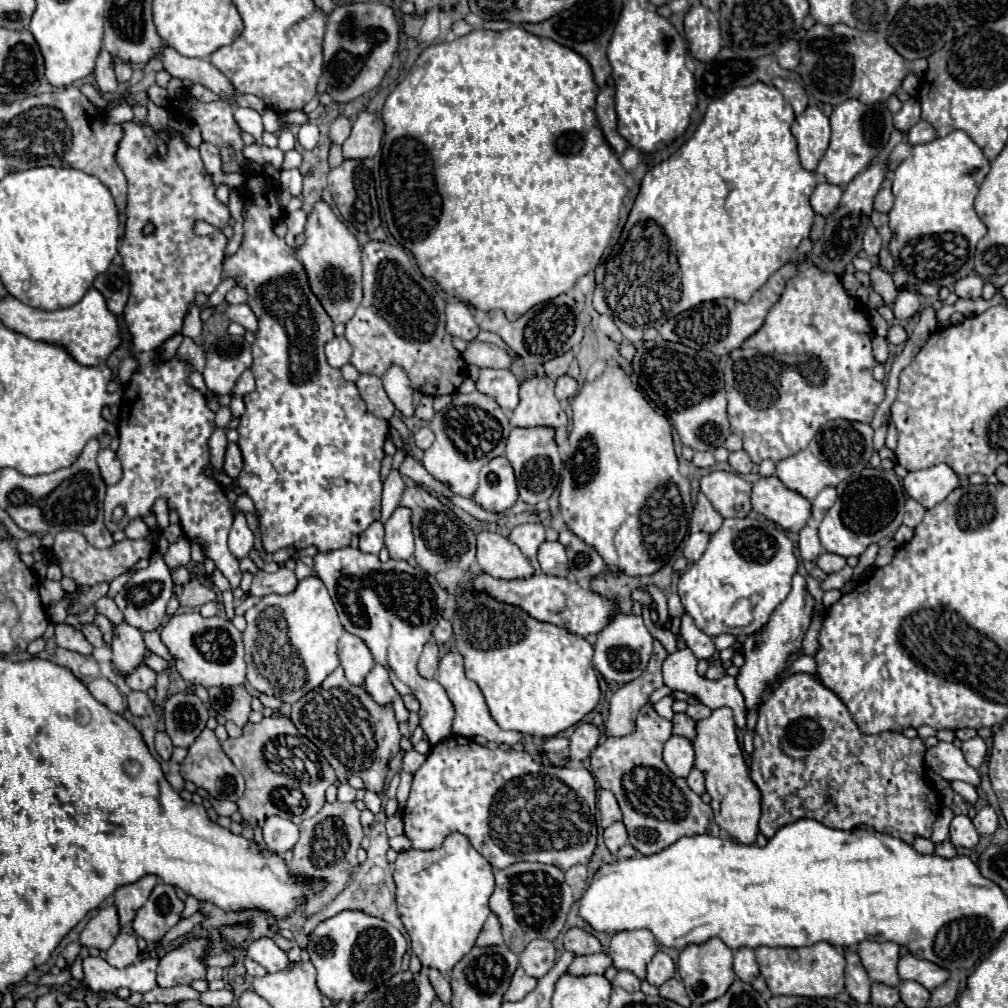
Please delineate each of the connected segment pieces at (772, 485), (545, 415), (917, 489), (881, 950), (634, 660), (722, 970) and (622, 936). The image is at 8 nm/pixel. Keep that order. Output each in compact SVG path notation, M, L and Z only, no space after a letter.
M768 476L752 486L752 508L784 530L800 532L810 518L812 504L802 494L786 488L776 476Z
M548 376L526 380L520 386L520 404L510 414L510 424L520 428L548 426L556 430L556 440L562 442L568 434L568 418L558 398L554 396L554 380Z
M936 464L926 470L908 472L904 478L904 490L910 498L922 504L926 510L940 504L958 486L958 476L946 464Z
M864 940L858 944L858 954L862 958L862 964L870 976L872 982L880 982L886 986L898 986L898 960L900 960L900 946L894 942L874 942Z
M618 612L614 614L612 622L598 634L592 664L608 682L626 684L638 678L646 670L646 664L652 656L652 644L654 644L654 636L644 626L642 616L626 616Z
M712 938L704 944L692 944L686 946L680 952L678 958L678 972L682 976L682 982L686 986L686 992L692 1000L692 1004L702 1006L710 1000L716 1000L718 996L724 996L726 990L730 988L730 984L734 982L734 970L732 970L732 956L734 952L720 940L720 938Z
M626 930L626 932L616 932L612 936L608 956L612 958L616 970L632 972L640 980L644 980L646 966L656 952L658 944L650 930Z

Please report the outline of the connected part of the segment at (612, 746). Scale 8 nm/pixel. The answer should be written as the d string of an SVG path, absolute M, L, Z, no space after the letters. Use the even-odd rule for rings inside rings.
M646 704L640 708L638 718L636 718L636 732L624 738L604 738L596 750L590 756L592 764L592 774L600 788L610 790L624 814L624 824L630 836L630 844L640 852L640 854L656 854L670 844L674 844L682 836L694 836L694 834L712 834L718 836L718 824L714 822L714 814L710 804L704 804L698 794L690 790L684 778L676 778L668 766L662 760L662 746L664 742L672 736L672 720L667 720L658 716L658 712L652 708L652 704Z

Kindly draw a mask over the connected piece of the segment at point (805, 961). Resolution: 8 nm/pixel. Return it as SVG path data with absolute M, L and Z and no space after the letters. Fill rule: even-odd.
M818 942L804 948L756 948L760 974L764 976L774 996L806 996L806 998L834 998L844 990L846 960L832 944Z

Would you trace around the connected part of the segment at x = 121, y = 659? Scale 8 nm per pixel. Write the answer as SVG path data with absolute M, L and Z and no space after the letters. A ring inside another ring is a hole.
M122 622L120 626L114 628L114 640L112 640L112 652L114 652L114 668L122 674L128 676L130 672L134 672L134 668L138 668L144 662L144 640L142 640L142 632L126 622Z

